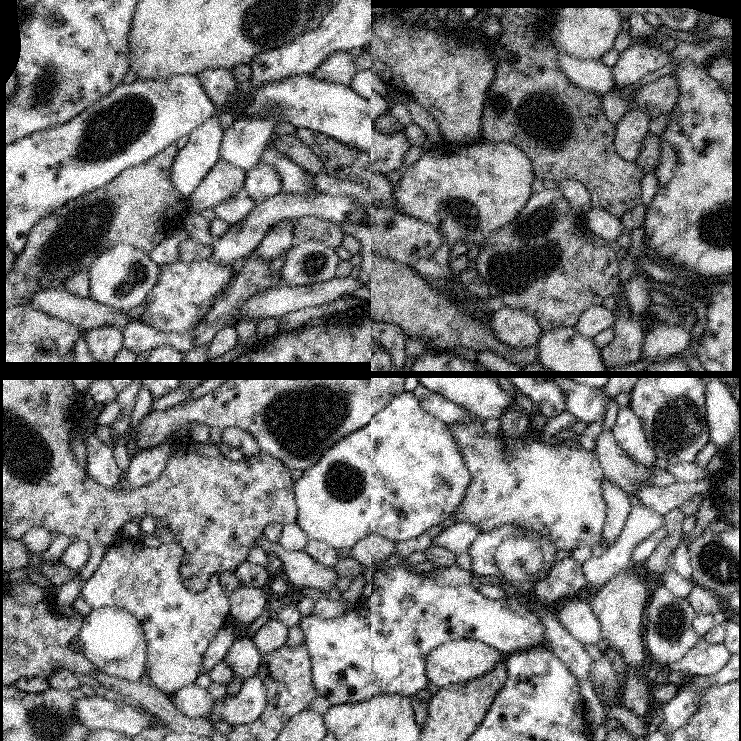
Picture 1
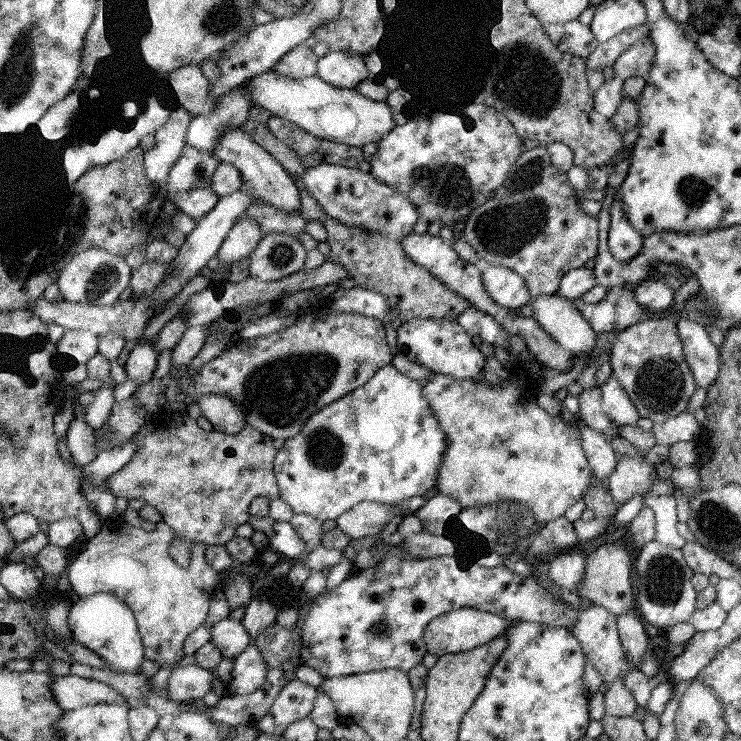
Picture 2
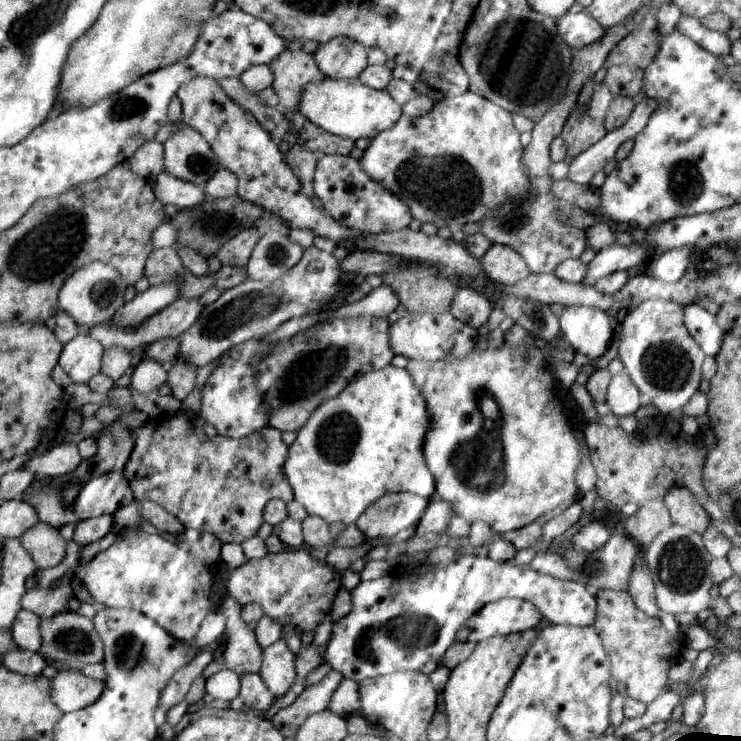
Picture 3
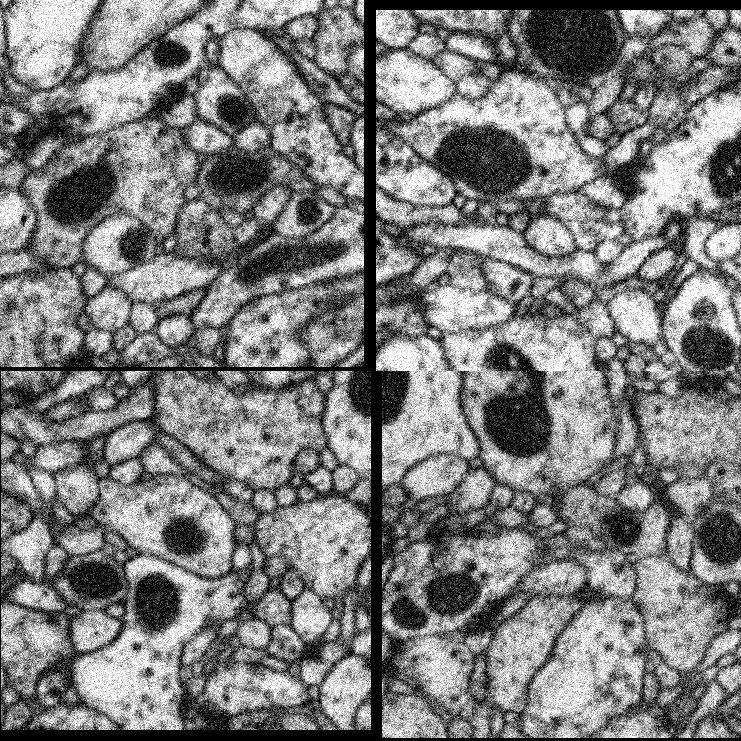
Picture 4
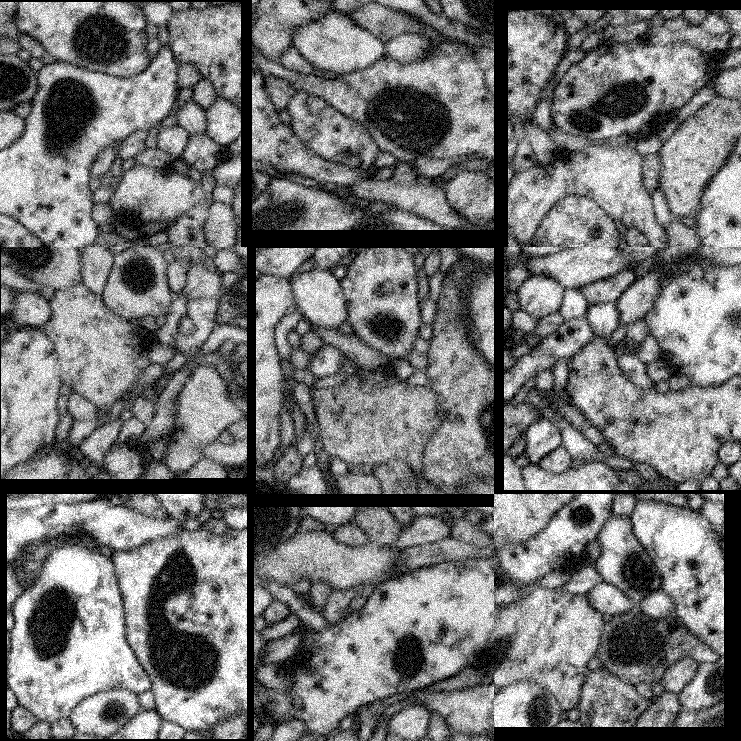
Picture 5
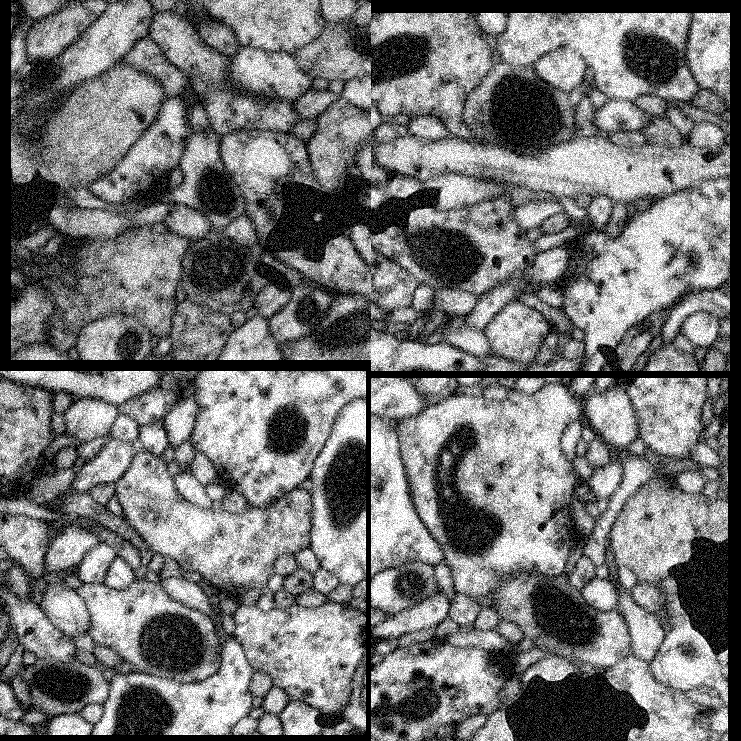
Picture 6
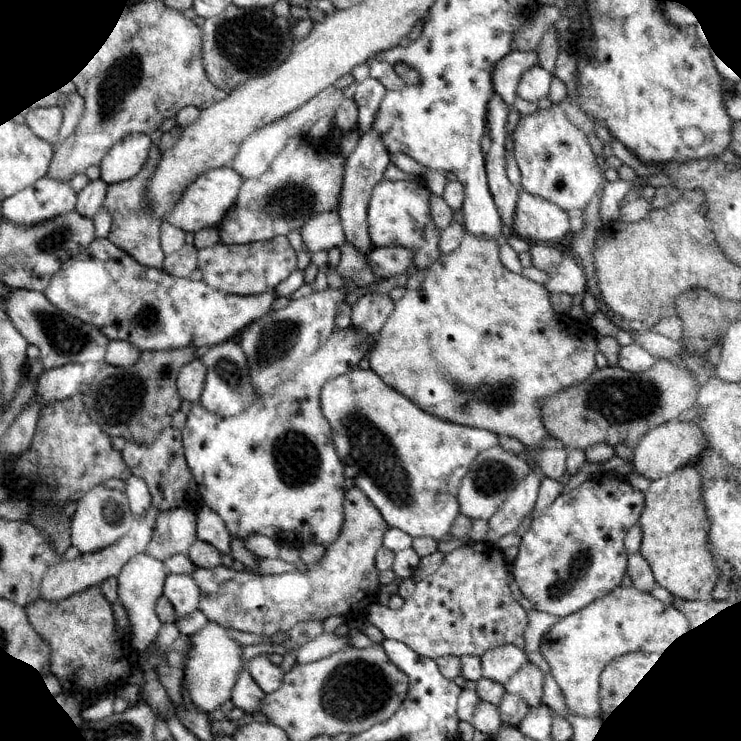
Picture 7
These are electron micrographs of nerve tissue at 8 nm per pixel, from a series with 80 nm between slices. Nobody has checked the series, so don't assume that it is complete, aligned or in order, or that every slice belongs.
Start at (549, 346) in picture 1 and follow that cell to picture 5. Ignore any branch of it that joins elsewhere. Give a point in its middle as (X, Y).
(320, 298)

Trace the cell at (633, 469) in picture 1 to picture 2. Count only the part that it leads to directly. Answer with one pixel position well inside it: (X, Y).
(589, 400)

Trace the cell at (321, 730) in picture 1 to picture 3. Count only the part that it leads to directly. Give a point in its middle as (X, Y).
(290, 720)

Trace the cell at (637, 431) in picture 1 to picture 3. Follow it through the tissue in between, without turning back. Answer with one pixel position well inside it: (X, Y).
(623, 398)

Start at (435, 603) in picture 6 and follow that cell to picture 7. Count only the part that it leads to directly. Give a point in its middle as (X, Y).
(505, 521)

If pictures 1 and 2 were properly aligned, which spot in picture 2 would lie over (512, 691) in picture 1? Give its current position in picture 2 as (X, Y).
(510, 656)

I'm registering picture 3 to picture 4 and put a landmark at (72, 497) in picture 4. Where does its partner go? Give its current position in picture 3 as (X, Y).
(40, 557)

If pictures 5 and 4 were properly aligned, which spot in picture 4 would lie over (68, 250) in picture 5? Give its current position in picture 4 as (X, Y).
(652, 521)

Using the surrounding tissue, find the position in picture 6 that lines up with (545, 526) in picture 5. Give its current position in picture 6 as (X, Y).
(131, 155)

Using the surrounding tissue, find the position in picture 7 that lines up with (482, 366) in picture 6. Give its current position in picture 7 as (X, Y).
(392, 259)

